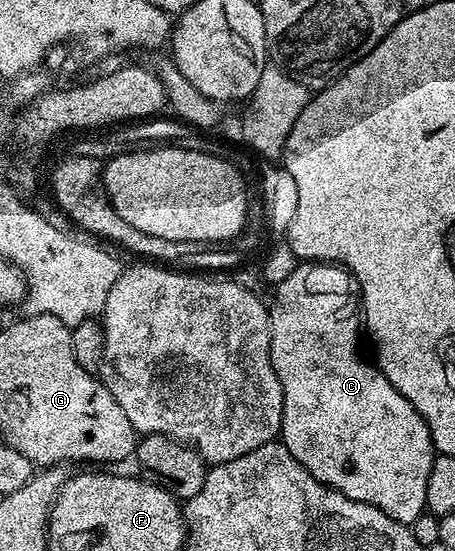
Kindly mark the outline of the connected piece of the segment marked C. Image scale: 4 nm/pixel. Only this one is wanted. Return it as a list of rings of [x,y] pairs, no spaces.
[[[299,263],[284,282],[274,286],[273,291],[275,291],[275,302],[270,302],[269,305],[271,362],[277,371],[277,379],[281,379],[283,384],[283,427],[281,430],[283,445],[289,451],[289,455],[293,455],[293,459],[297,459],[297,463],[301,463],[301,467],[308,469],[322,485],[328,485],[329,488],[343,493],[349,499],[369,503],[373,507],[385,511],[385,515],[389,515],[389,519],[400,521],[402,525],[409,527],[427,508],[425,487],[429,487],[429,471],[433,471],[433,463],[437,456],[435,444],[429,435],[429,427],[425,423],[425,419],[421,419],[421,415],[415,410],[413,403],[409,403],[409,399],[405,399],[405,395],[401,395],[401,391],[397,391],[397,387],[393,387],[393,383],[389,383],[389,379],[385,379],[383,372],[368,358],[367,362],[359,354],[361,298],[355,278],[346,269],[335,263]]]

